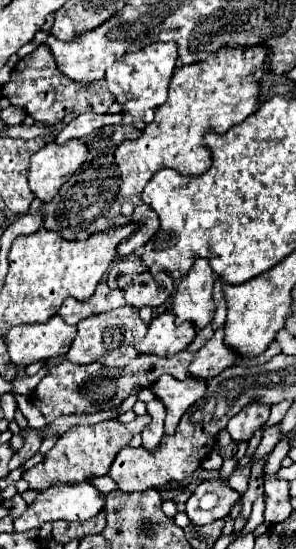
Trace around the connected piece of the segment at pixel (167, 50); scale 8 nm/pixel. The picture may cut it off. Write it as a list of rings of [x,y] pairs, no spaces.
[[[152,43],[144,47],[142,51],[128,53],[120,57],[108,71],[106,71],[106,81],[108,89],[114,95],[114,99],[122,107],[122,115],[134,121],[142,121],[142,115],[146,109],[156,109],[162,105],[168,97],[168,85],[170,77],[174,73],[178,59],[178,49],[176,43]]]

